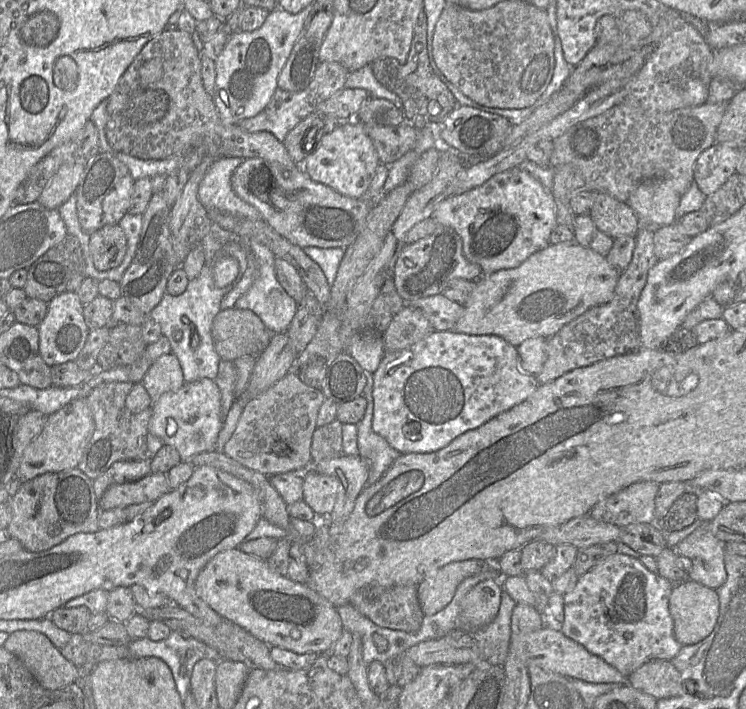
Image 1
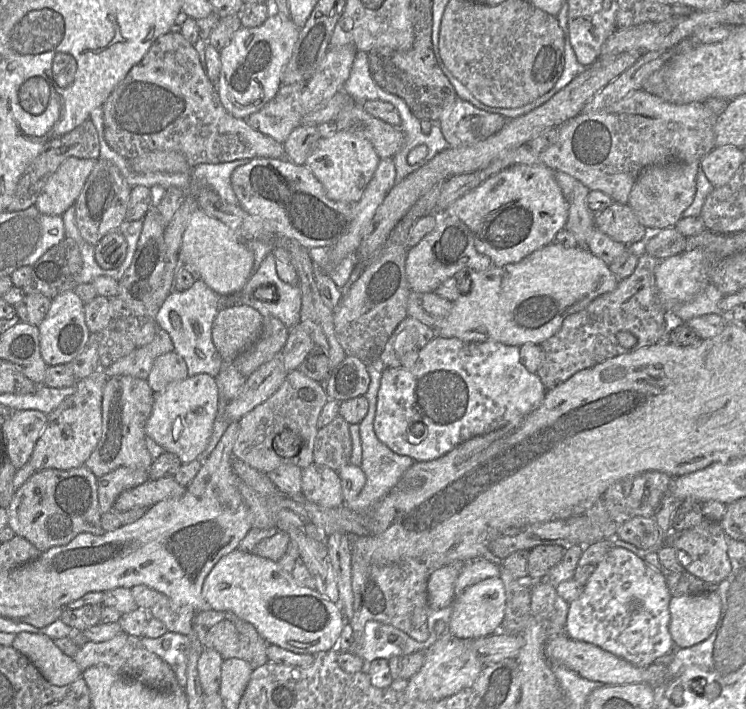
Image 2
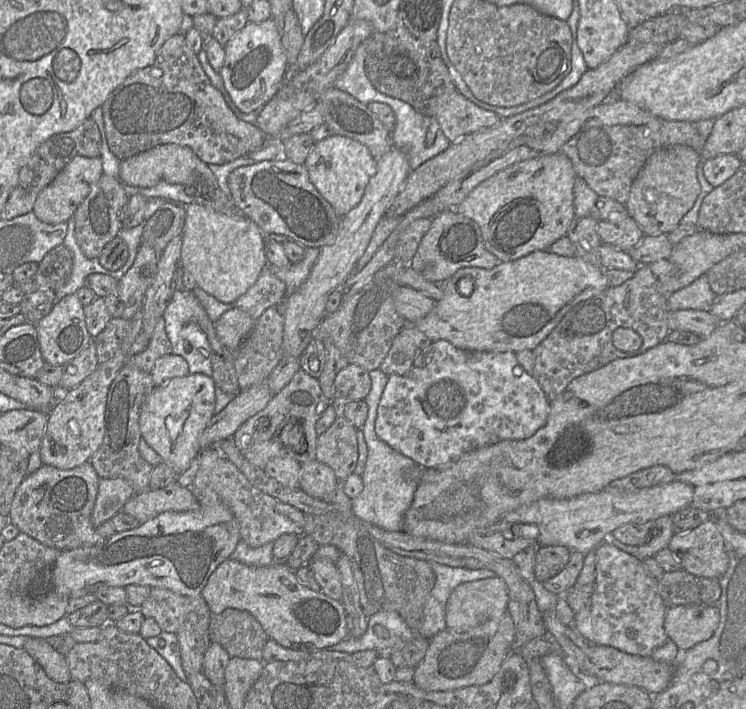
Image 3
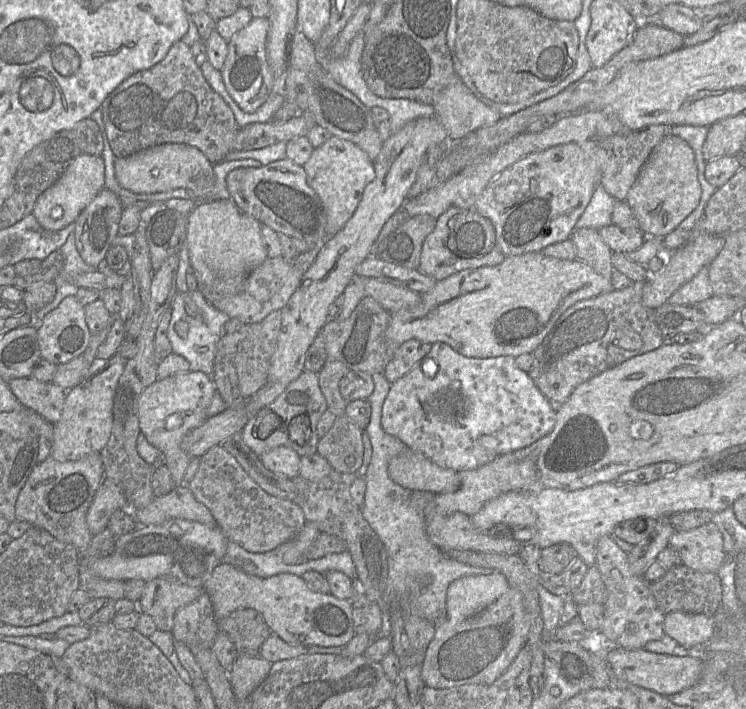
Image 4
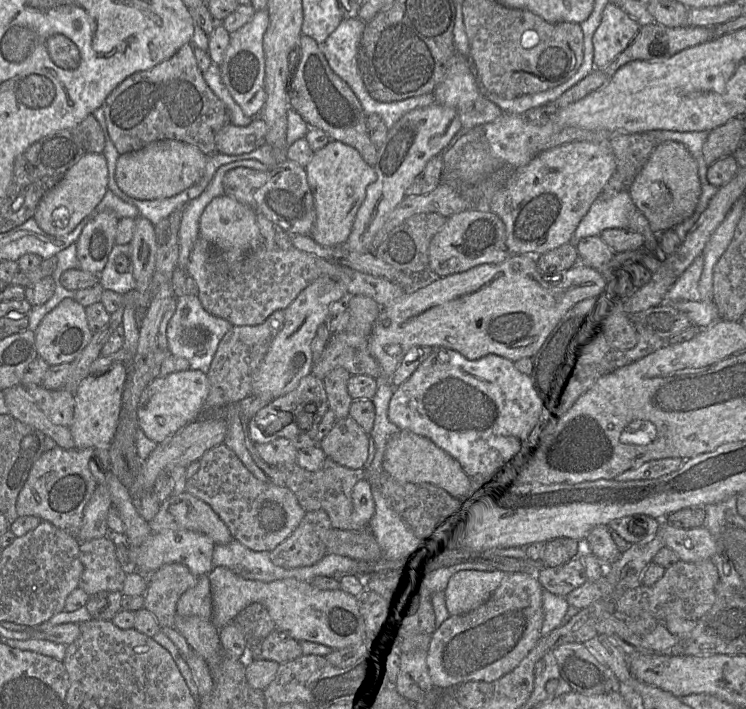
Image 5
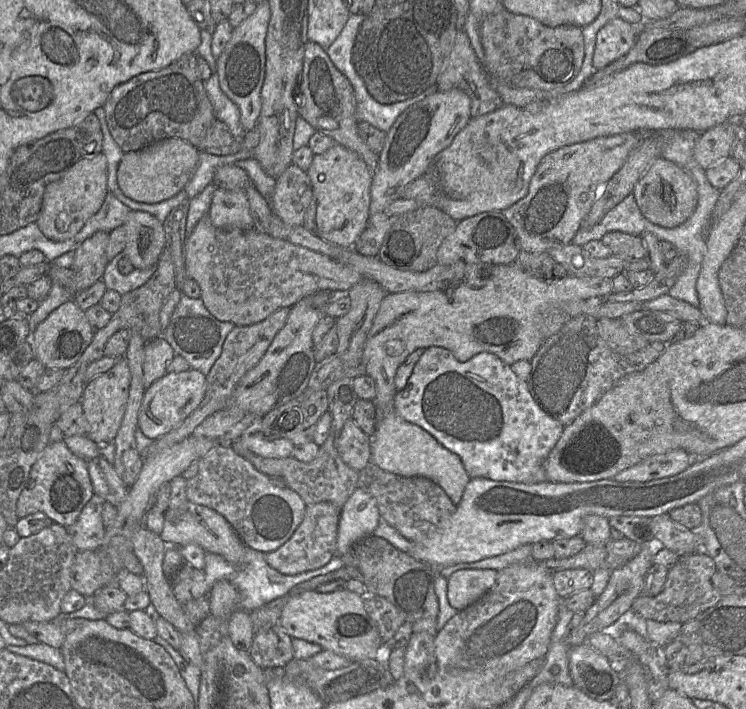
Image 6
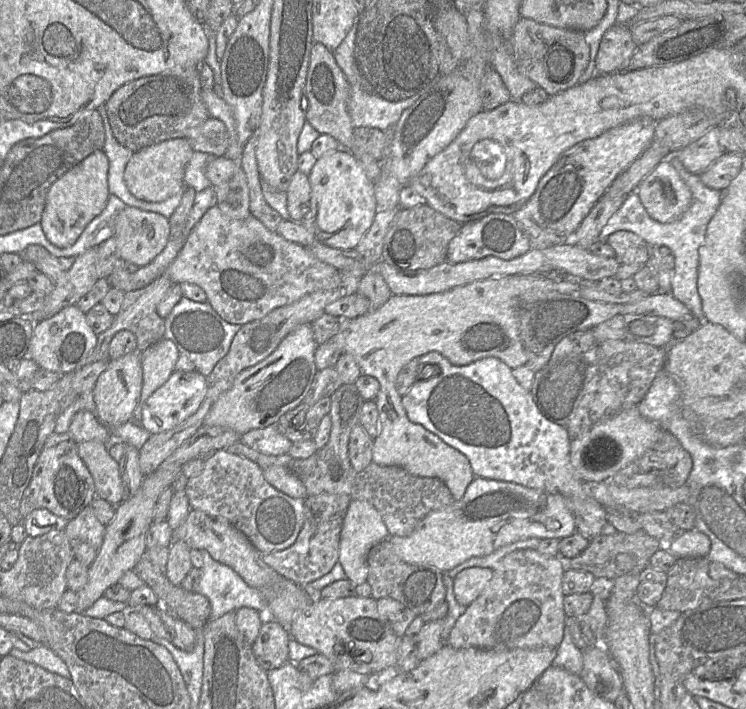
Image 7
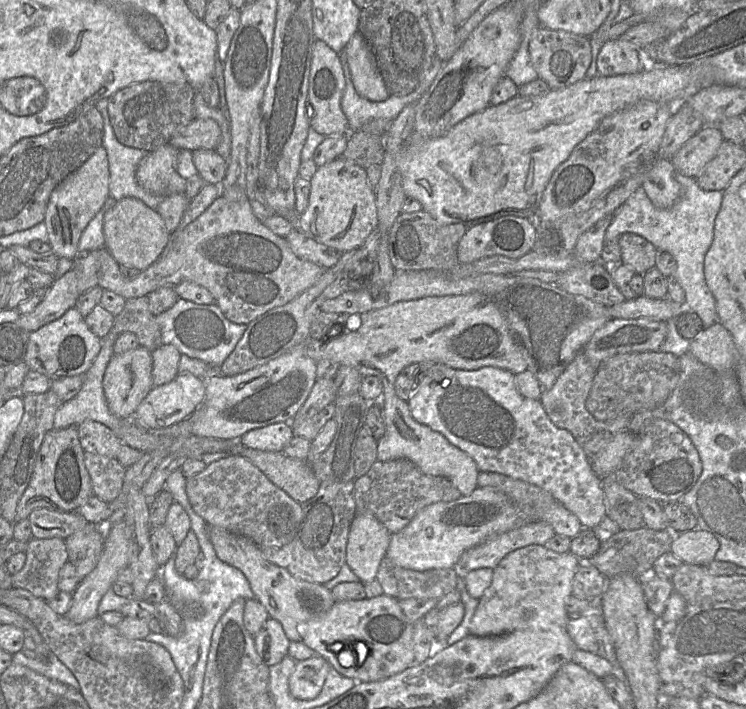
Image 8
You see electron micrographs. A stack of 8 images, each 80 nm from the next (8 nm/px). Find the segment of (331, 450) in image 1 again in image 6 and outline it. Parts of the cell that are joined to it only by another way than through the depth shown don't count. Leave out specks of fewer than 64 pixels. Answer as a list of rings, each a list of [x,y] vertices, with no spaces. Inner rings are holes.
[[[350,418],[345,422],[336,440],[341,459],[352,469],[361,471],[371,459],[371,437]]]

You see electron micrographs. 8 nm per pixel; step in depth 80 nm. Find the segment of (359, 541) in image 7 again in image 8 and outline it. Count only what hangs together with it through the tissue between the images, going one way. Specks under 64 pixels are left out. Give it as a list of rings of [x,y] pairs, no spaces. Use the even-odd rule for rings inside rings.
[[[356,514],[346,545],[347,564],[366,584],[375,579],[379,564],[386,555],[391,534],[375,517],[369,514]]]

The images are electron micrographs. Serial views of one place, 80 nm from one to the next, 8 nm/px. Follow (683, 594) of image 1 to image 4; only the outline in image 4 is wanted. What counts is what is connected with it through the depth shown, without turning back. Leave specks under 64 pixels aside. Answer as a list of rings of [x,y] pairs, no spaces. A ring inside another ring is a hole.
[[[671,612],[665,615],[663,630],[676,640],[681,650],[690,650],[714,634],[713,615]]]

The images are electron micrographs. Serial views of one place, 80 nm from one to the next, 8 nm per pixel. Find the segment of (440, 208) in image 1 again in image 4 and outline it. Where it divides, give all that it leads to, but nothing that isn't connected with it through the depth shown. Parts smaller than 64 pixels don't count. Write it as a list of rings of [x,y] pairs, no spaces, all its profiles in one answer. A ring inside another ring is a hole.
[[[576,143],[558,145],[532,153],[503,170],[477,198],[474,210],[488,218],[496,233],[496,244],[505,256],[541,252],[549,245],[570,239],[575,225],[599,185],[599,168]]]

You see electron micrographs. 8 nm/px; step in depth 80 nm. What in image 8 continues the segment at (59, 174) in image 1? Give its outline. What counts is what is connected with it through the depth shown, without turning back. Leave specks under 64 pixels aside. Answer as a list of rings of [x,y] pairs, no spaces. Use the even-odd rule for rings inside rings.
[[[101,146],[77,170],[68,175],[51,193],[44,224],[47,228],[51,252],[58,258],[75,260],[82,232],[109,197],[109,162],[106,149]]]

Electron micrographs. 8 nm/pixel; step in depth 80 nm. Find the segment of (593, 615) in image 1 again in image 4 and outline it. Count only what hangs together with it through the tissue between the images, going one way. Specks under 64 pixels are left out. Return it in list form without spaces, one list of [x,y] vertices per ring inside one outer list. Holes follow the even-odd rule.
[[[610,535],[601,537],[596,545],[596,566],[606,586],[607,599],[603,604],[604,618],[600,628],[614,646],[626,649],[642,649],[649,641],[659,640],[665,634],[665,614],[659,608],[650,590],[650,583],[643,575],[631,571],[628,554],[623,552]]]

